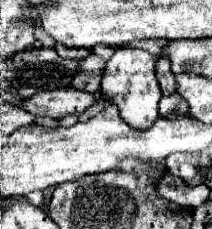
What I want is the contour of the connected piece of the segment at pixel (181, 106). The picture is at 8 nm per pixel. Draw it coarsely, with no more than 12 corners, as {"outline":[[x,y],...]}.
{"outline":[[179,94],[163,96],[159,116],[189,112]]}

